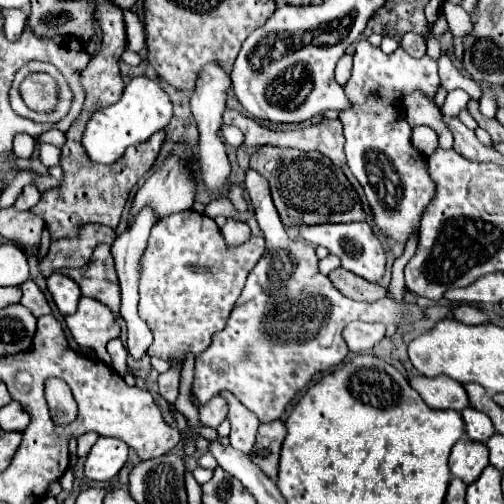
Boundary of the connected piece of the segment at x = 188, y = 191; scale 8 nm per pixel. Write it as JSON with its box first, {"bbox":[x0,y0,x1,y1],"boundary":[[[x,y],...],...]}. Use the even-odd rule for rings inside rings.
{"bbox":[130,145,194,219],"boundary":[[[176,145],[176,151],[162,163],[162,167],[138,189],[132,209],[130,209],[130,217],[136,217],[136,213],[140,213],[140,209],[150,207],[156,213],[156,219],[164,219],[172,213],[182,213],[192,209],[194,203],[194,181],[190,179],[190,173],[186,169],[188,163],[188,153],[184,149],[184,145]]]}

